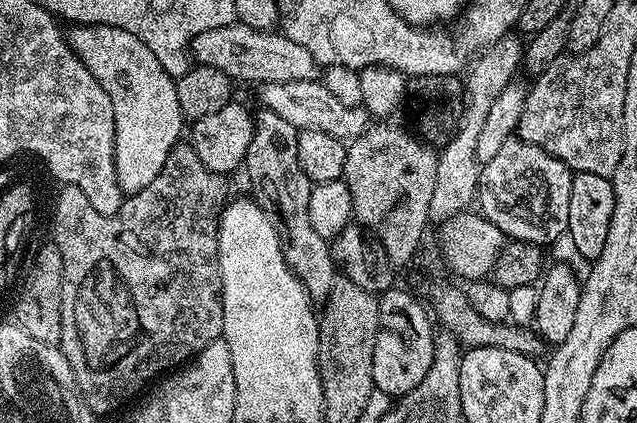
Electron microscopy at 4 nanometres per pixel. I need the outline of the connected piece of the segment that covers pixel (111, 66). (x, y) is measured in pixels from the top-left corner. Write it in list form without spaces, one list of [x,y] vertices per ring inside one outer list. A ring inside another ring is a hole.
[[[110,24],[73,25],[67,33],[75,55],[99,80],[111,101],[115,118],[116,178],[122,194],[133,196],[145,190],[159,175],[167,155],[182,137],[185,120],[179,111],[174,76],[159,63],[145,41]]]

